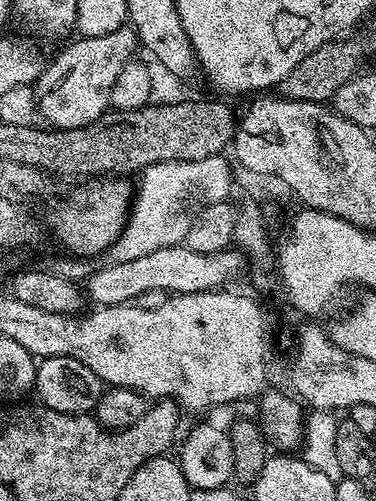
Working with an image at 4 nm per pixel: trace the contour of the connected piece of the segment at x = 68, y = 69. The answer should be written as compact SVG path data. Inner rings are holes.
M130 27L76 40L44 64L43 74L33 89L38 116L56 129L80 129L108 112L113 82L121 75L121 67L136 56L137 38Z

